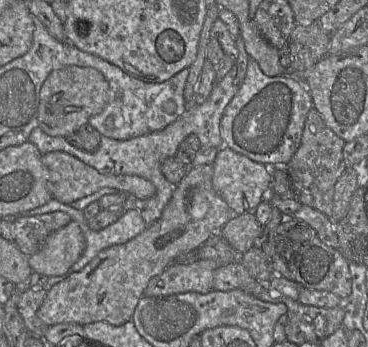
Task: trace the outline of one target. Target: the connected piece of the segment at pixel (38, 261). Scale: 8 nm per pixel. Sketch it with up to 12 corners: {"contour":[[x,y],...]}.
{"contour":[[74,220],[29,256],[33,272],[62,276],[86,246]]}

